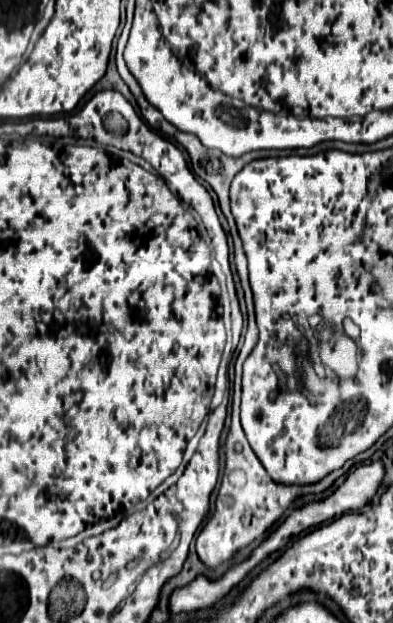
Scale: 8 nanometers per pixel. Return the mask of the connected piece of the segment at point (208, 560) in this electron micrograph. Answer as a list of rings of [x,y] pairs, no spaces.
[[[237,406],[231,414],[231,426],[229,434],[225,440],[225,468],[223,468],[223,478],[221,478],[221,488],[215,500],[215,510],[211,518],[205,522],[197,536],[197,554],[207,566],[219,566],[231,560],[233,552],[247,546],[251,540],[261,536],[265,530],[273,526],[273,522],[285,512],[285,508],[301,494],[319,494],[327,490],[341,474],[345,474],[355,460],[349,460],[341,470],[335,470],[327,474],[327,478],[311,484],[311,486],[283,486],[277,482],[271,482],[267,478],[267,472],[263,470],[263,464],[251,450],[245,432],[239,424],[237,416]]]

